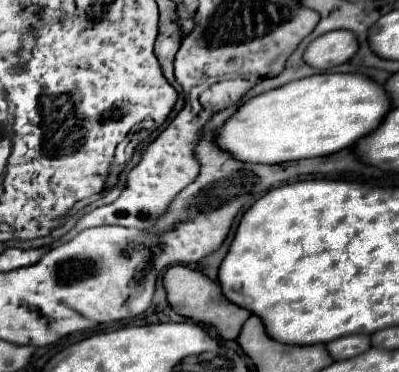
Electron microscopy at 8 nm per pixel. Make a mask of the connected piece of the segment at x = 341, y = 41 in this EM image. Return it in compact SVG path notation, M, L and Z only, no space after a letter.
M330 31L330 33L324 33L322 37L316 37L304 49L302 59L306 61L306 65L324 71L346 63L356 51L358 51L358 41L354 33Z

